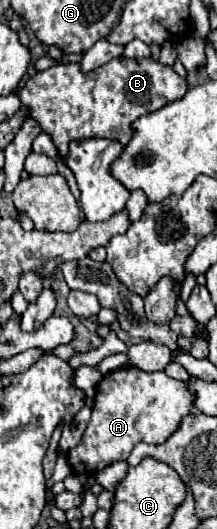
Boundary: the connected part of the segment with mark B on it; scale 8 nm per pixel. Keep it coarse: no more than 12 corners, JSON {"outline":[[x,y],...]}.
{"outline":[[153,58],[91,72],[55,64],[19,92],[51,136],[109,138],[181,100],[187,82]]}

